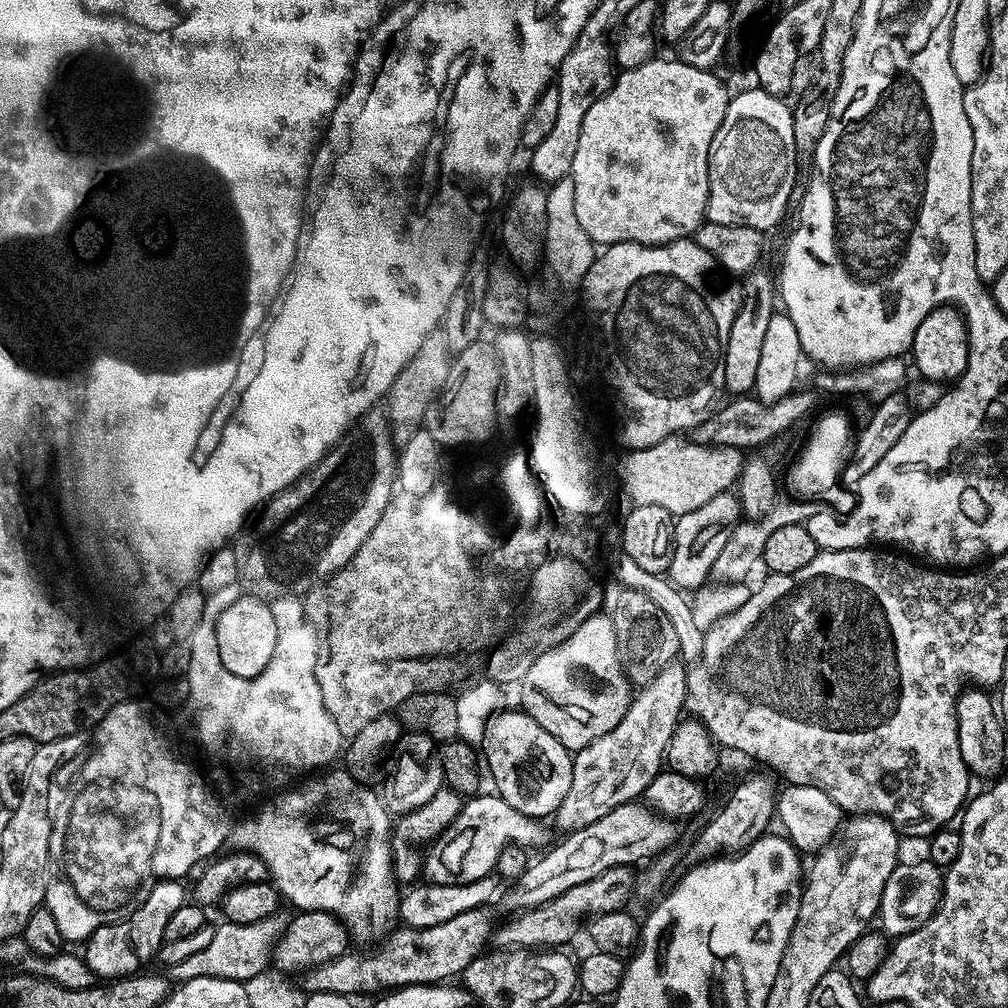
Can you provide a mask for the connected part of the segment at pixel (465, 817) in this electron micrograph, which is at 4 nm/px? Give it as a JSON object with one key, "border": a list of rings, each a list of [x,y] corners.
{"border":[[[477,796],[463,805],[455,822],[441,836],[437,836],[427,849],[422,860],[422,876],[429,884],[469,884],[483,876],[493,875],[496,863],[504,852],[504,847],[513,840],[516,844],[524,844],[536,832],[537,821],[531,816],[523,816],[520,809],[510,806],[500,797]]]}

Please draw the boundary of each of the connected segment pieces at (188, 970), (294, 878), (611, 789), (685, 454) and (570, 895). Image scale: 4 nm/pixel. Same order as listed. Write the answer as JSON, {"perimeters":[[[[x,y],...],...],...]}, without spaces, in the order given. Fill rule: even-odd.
{"perimeters":[[[[281,910],[275,912],[270,918],[262,918],[262,922],[250,922],[249,924],[221,923],[216,928],[214,938],[198,954],[190,954],[186,962],[175,965],[174,972],[180,975],[181,981],[194,978],[210,978],[217,976],[223,980],[238,980],[245,982],[255,975],[269,971],[272,949],[280,936],[288,929],[289,913]]],[[[347,770],[327,772],[320,774],[325,776],[317,780],[305,779],[301,788],[289,787],[284,790],[289,792],[282,793],[269,808],[262,809],[257,816],[246,817],[240,825],[237,823],[229,831],[227,843],[241,853],[257,856],[264,863],[276,891],[296,910],[330,912],[344,925],[353,941],[384,942],[400,920],[402,895],[401,889],[396,889],[398,872],[392,854],[393,821],[385,801],[381,797],[379,800],[369,785],[359,784]]],[[[678,660],[673,664],[672,667],[667,667],[666,672],[664,674],[660,674],[654,678],[649,679],[643,686],[645,686],[644,690],[640,693],[640,691],[633,697],[633,701],[631,706],[627,710],[627,714],[625,714],[622,718],[622,722],[618,724],[610,733],[603,736],[602,739],[595,739],[594,742],[590,744],[587,748],[583,748],[581,752],[575,753],[572,757],[572,775],[570,777],[570,781],[568,784],[568,793],[566,794],[566,798],[564,799],[564,807],[560,808],[554,814],[554,821],[556,820],[556,824],[561,828],[564,834],[569,834],[572,832],[578,832],[585,828],[586,826],[590,826],[590,824],[594,824],[594,822],[598,822],[600,818],[612,812],[614,808],[622,805],[623,803],[637,801],[642,795],[645,789],[648,788],[650,782],[653,781],[653,778],[657,776],[657,772],[652,772],[652,774],[648,774],[648,762],[634,762],[632,760],[632,756],[666,756],[667,748],[669,742],[672,740],[673,734],[676,732],[676,727],[680,723],[683,714],[685,713],[687,707],[688,700],[688,673],[687,667],[684,662]]],[[[681,435],[668,436],[652,447],[631,449],[622,466],[622,482],[631,503],[658,505],[675,517],[692,513],[711,498],[729,491],[738,481],[746,463],[745,453],[736,447],[698,444]]],[[[630,866],[614,867],[606,870],[606,872],[598,875],[596,879],[590,882],[582,882],[582,886],[573,886],[571,890],[566,890],[566,894],[558,894],[558,898],[554,898],[550,902],[546,902],[542,906],[532,908],[529,912],[523,912],[517,915],[510,924],[504,929],[497,931],[494,936],[495,943],[501,949],[509,948],[527,948],[529,950],[552,950],[557,946],[564,946],[571,936],[576,936],[585,927],[589,918],[600,916],[604,913],[618,912],[627,907],[626,902],[629,900],[634,888],[634,870]]]]}

